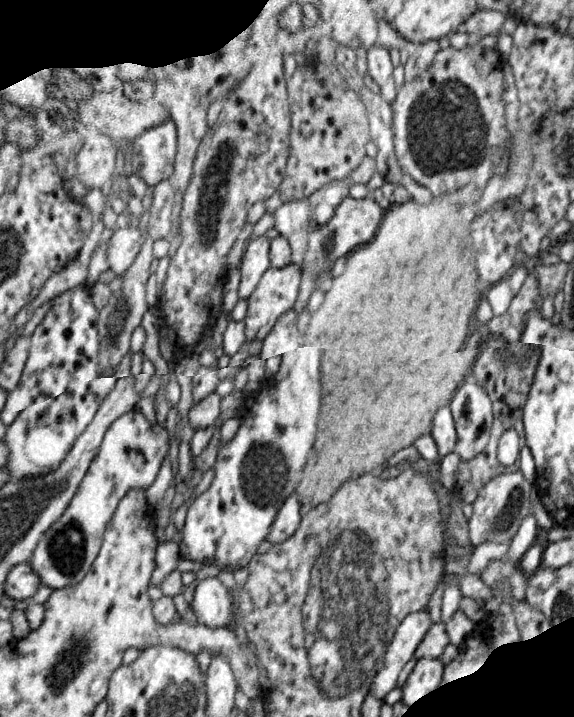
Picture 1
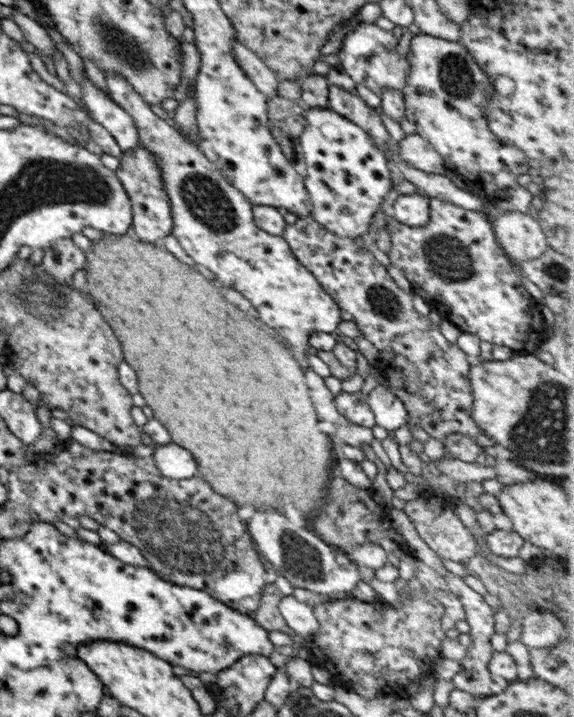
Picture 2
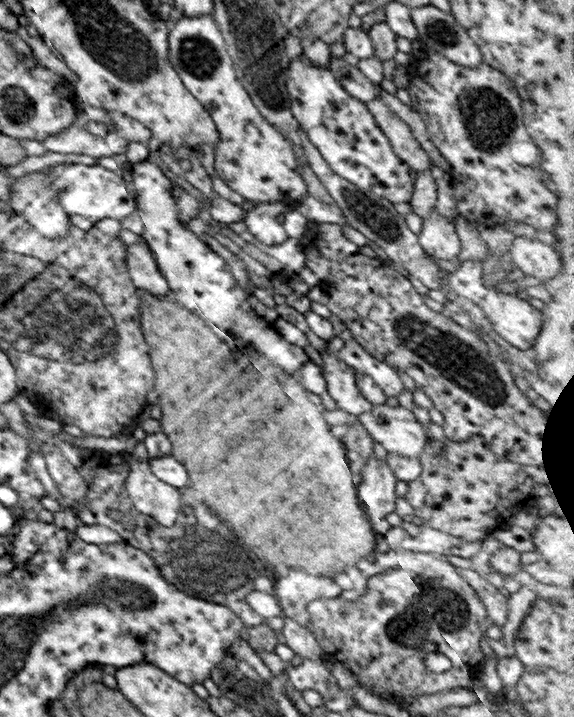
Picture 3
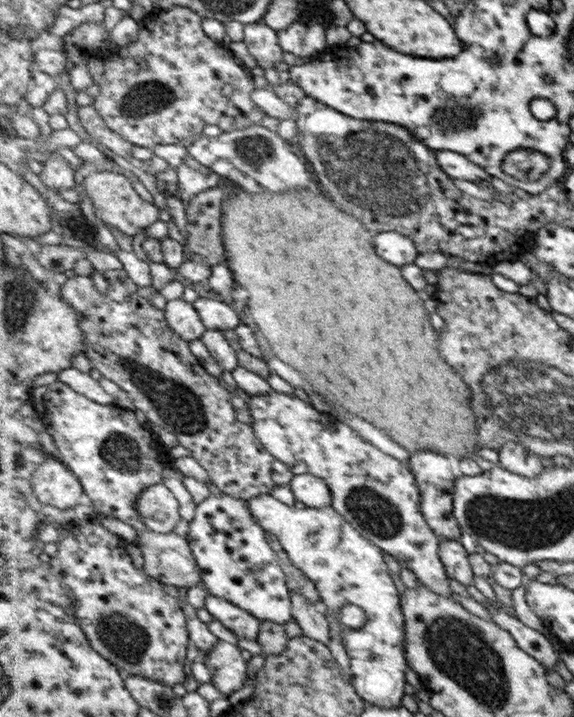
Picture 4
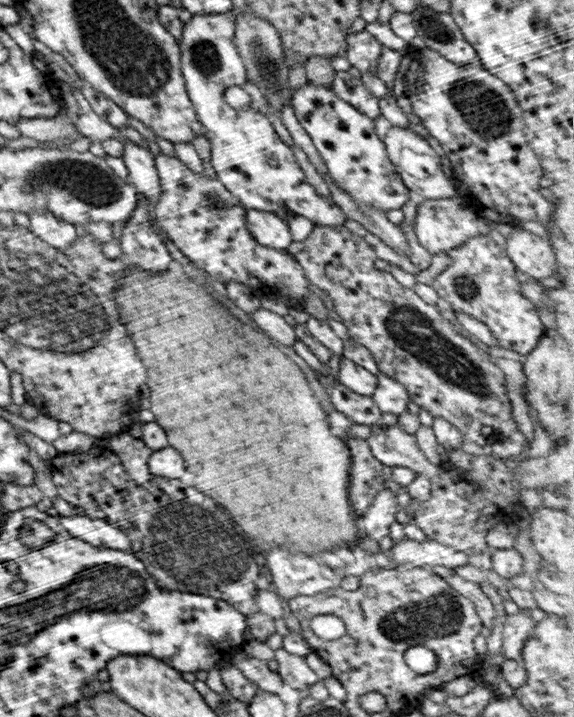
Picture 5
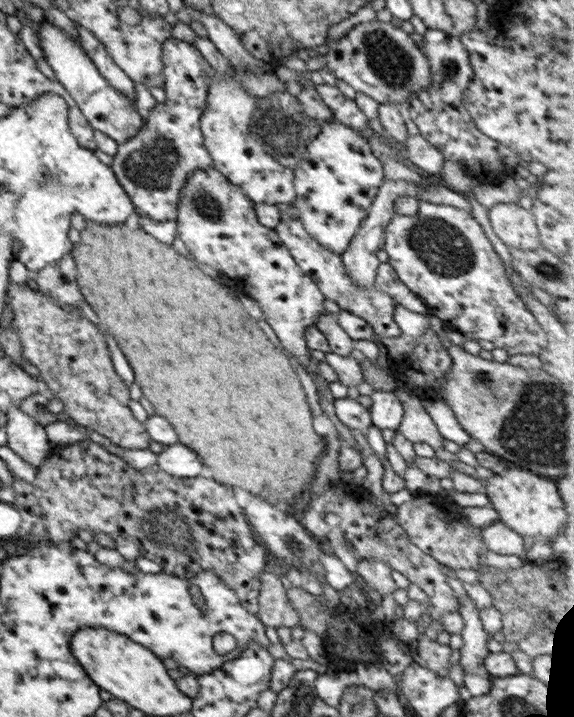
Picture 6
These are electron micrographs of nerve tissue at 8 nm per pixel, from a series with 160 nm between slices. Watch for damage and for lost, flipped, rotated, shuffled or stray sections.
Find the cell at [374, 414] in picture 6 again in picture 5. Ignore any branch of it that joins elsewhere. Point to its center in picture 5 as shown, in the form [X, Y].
[391, 397]

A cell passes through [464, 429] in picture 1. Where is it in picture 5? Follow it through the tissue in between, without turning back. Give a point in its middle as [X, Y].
[134, 453]

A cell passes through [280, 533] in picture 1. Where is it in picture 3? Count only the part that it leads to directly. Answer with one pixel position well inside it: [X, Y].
[143, 271]

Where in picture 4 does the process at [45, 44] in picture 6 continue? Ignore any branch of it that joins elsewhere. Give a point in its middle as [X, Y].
[452, 554]

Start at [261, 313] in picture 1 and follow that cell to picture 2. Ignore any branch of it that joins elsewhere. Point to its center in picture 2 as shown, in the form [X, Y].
[354, 406]

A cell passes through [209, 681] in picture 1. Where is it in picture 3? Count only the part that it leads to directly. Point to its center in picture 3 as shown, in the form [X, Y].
[3, 149]

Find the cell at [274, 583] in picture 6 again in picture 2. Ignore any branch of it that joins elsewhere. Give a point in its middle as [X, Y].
[268, 616]

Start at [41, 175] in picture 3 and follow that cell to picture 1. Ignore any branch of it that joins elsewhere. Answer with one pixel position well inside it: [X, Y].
[44, 687]

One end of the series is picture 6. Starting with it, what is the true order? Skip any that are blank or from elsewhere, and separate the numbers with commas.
6, 2, 4, 5, 3, 1

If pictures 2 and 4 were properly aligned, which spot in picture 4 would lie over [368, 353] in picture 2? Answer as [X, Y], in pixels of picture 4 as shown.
[206, 369]

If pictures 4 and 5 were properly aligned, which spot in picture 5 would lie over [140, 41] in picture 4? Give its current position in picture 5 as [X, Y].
[415, 684]

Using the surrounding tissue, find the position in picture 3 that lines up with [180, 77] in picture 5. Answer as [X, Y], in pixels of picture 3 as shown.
[175, 70]

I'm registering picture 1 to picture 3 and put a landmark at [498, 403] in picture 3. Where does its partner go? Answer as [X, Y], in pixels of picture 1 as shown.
[237, 141]

